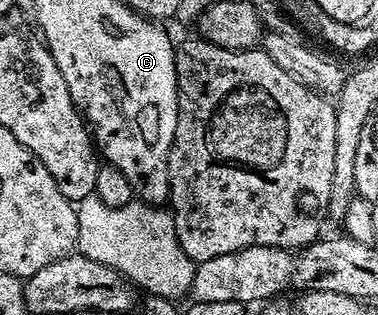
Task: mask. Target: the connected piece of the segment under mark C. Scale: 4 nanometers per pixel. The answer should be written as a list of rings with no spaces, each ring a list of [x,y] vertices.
[[[159,23],[152,28],[132,28],[132,32],[136,32],[136,36],[132,36],[132,44],[124,44],[124,48],[120,48],[120,56],[124,56],[124,60],[120,60],[120,76],[124,76],[124,80],[120,80],[120,84],[112,84],[112,92],[120,92],[120,96],[116,96],[116,104],[108,104],[108,108],[88,104],[85,112],[92,112],[87,123],[103,159],[126,174],[132,183],[133,193],[143,203],[160,206],[168,196],[170,153],[176,142],[180,113],[176,48]]]

